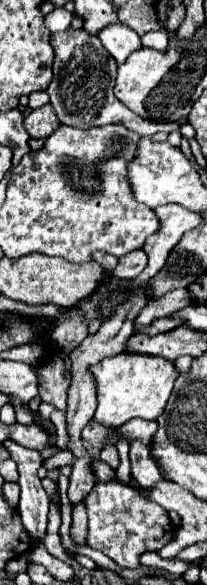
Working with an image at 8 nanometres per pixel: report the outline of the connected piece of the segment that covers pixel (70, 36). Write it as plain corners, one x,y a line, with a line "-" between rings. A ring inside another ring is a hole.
69,29
63,33
51,35
51,45
55,49
55,63
53,63
53,81
47,89
51,97
51,105
63,125
79,127
79,129
91,129
91,127
103,127
111,123
125,125
129,131
135,131
139,135
153,135
153,133
178,130
187,119
178,122
153,123
149,119
143,119
129,111
115,95
115,75
117,75
117,63
111,59
111,55
105,51
105,47
99,43
95,35
87,35
83,29

